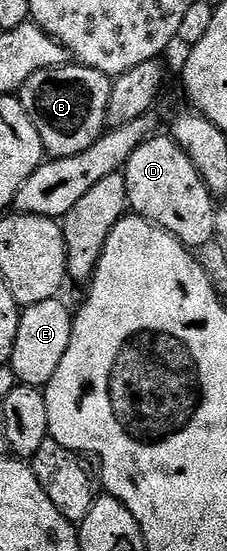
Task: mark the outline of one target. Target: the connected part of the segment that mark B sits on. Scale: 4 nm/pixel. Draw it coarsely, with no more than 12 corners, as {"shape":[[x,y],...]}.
{"shape":[[49,68],[18,92],[52,158],[106,133],[113,79]]}

